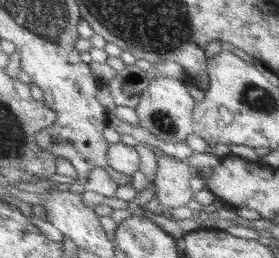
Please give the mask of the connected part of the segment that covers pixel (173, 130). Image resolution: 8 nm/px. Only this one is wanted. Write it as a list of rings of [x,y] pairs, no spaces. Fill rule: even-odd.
[[[173,77],[154,79],[150,88],[143,92],[141,104],[136,108],[140,115],[140,124],[168,142],[188,142],[188,138],[196,133],[194,113],[198,102],[190,94],[187,85],[186,82]]]

